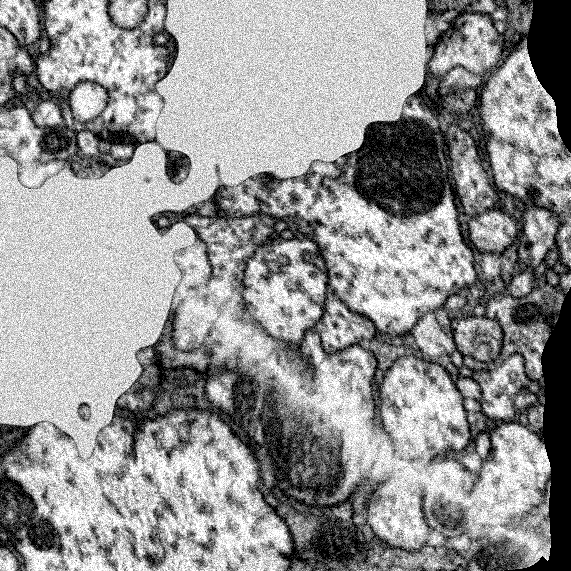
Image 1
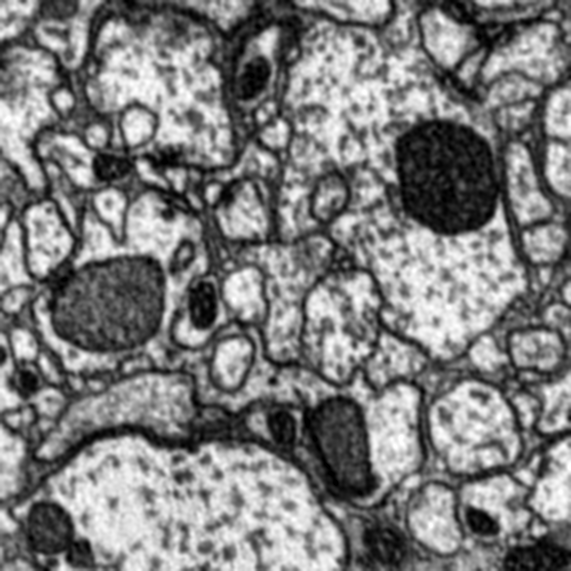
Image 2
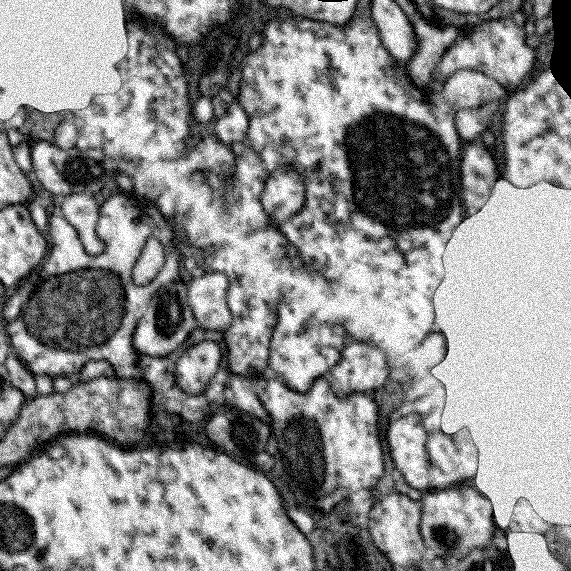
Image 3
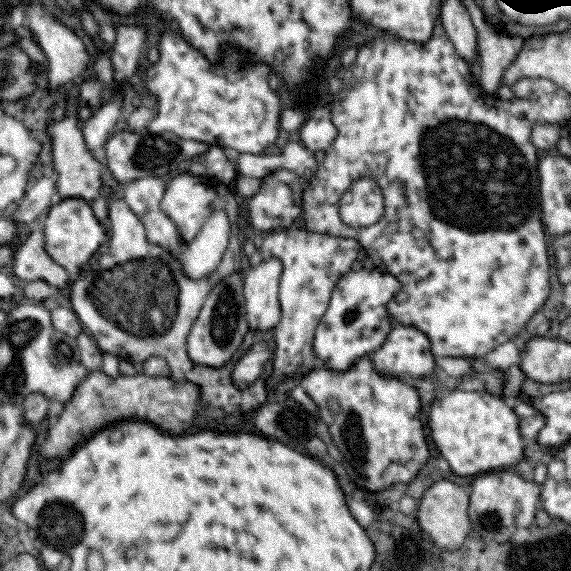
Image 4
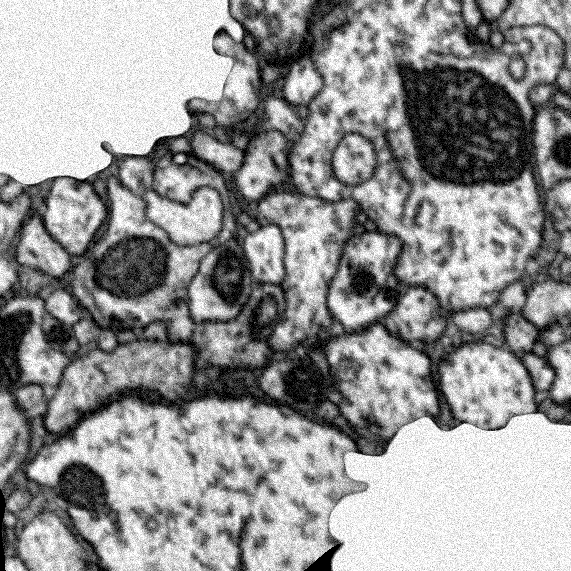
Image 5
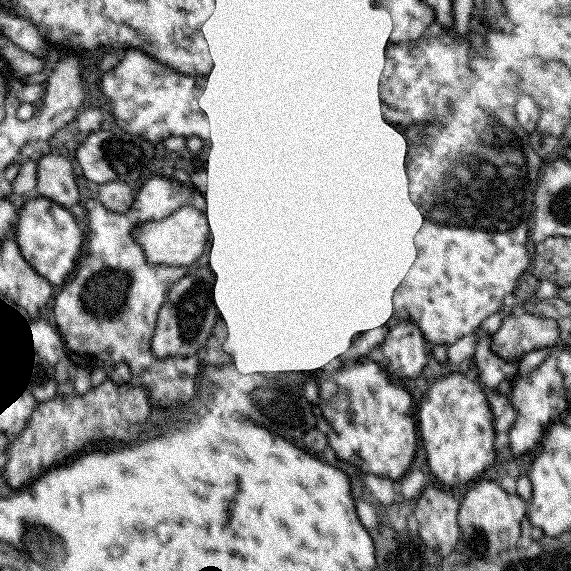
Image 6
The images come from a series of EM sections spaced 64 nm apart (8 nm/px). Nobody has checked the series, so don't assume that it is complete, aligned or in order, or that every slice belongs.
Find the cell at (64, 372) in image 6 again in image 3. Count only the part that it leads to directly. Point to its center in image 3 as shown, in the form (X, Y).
(22, 379)

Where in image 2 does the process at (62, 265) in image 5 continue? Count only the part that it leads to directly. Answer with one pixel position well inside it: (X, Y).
(8, 270)

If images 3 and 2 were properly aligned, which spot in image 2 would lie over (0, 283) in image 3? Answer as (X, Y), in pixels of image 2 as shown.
(34, 281)

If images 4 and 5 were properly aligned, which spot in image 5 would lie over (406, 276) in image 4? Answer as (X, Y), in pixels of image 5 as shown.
(407, 235)

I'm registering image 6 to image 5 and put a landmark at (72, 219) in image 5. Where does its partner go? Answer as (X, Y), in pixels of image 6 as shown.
(45, 238)

